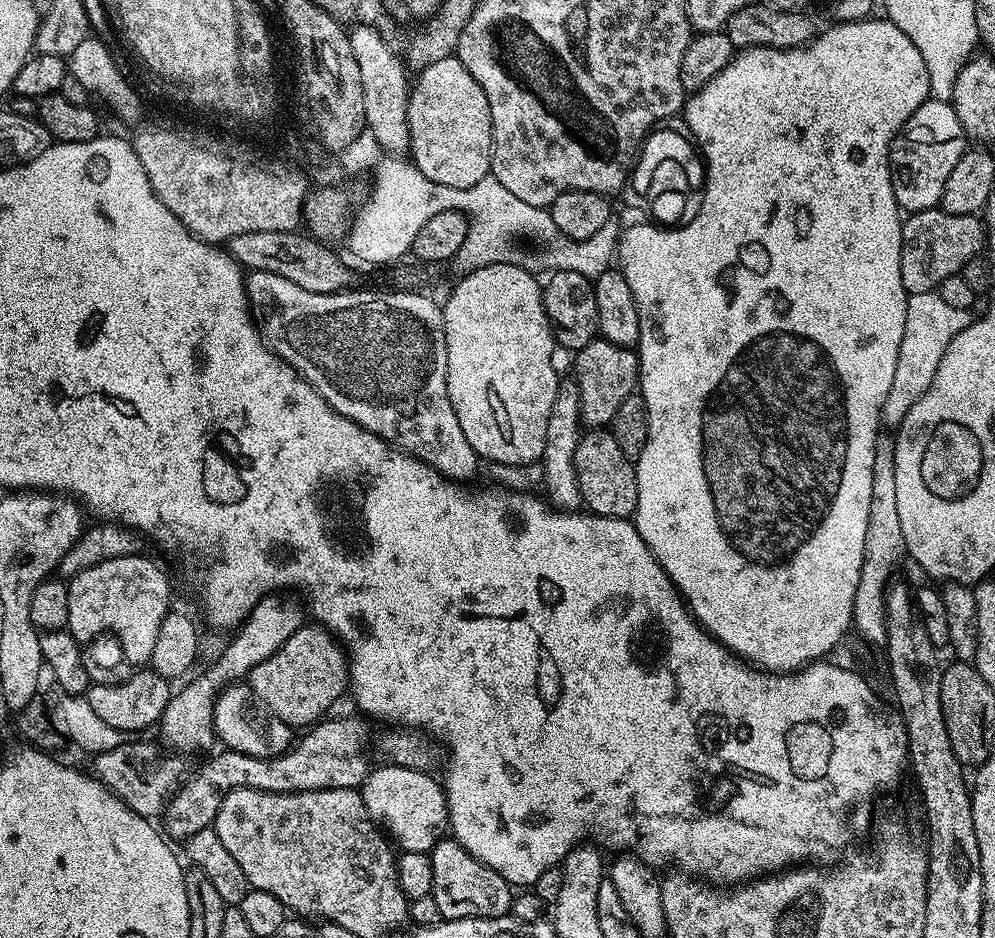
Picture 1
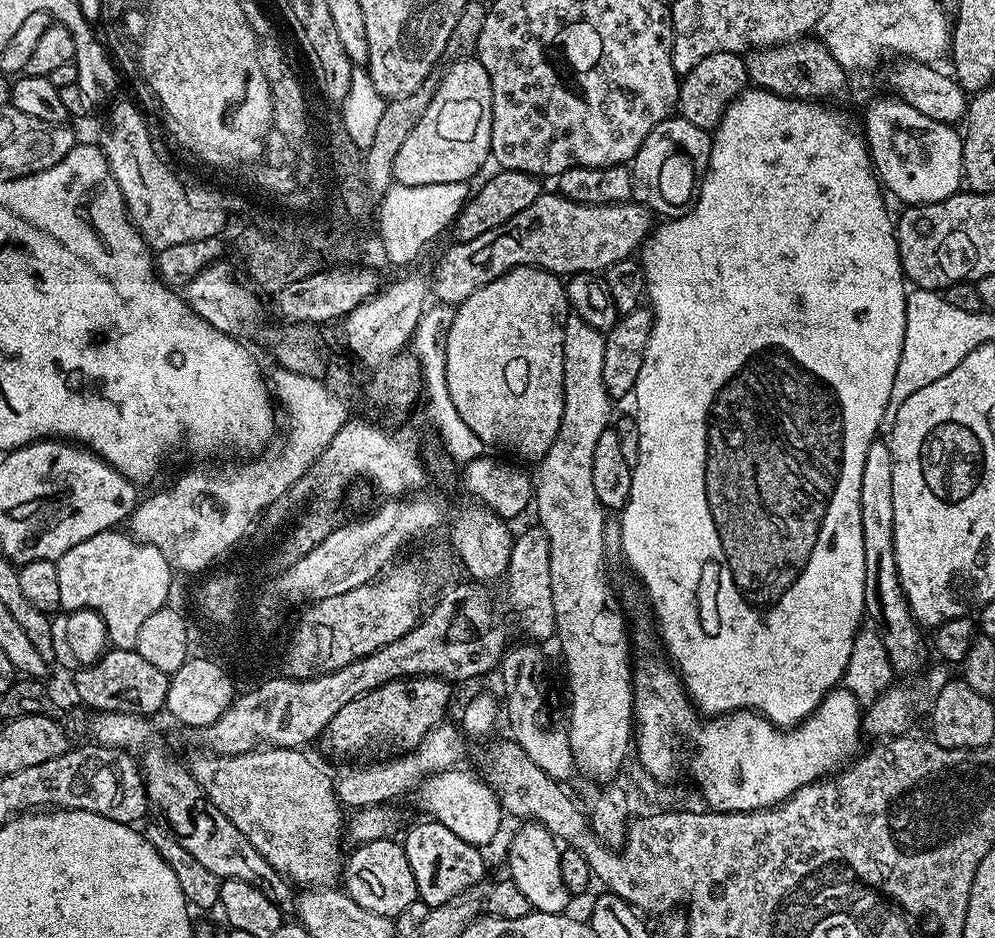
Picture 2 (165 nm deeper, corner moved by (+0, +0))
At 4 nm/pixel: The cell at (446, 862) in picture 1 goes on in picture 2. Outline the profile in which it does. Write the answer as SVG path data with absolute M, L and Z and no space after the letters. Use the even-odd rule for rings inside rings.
M431 818L423 822L425 824L416 824L412 829L409 827L403 833L405 836L402 836L402 843L406 862L410 864L410 871L414 874L416 895L419 900L428 904L429 909L433 909L472 890L484 876L484 856L477 845L462 842L462 838L458 838L458 834L451 830L446 830L446 826Z

